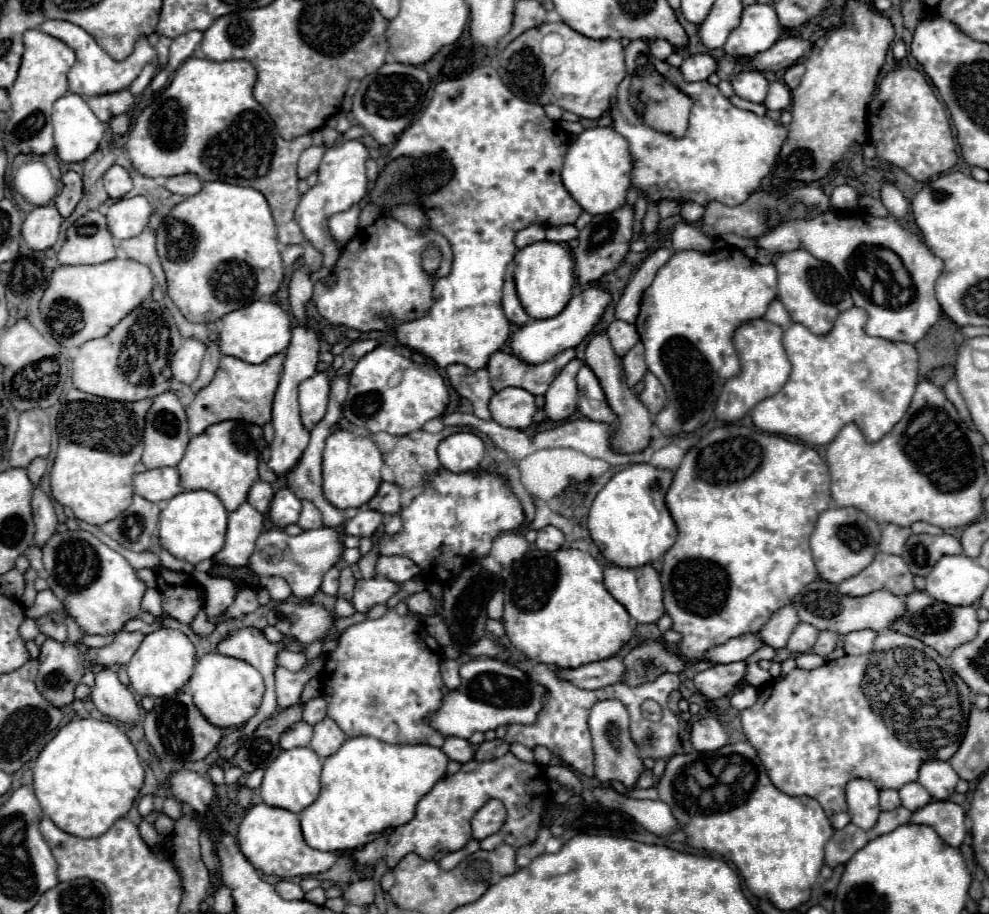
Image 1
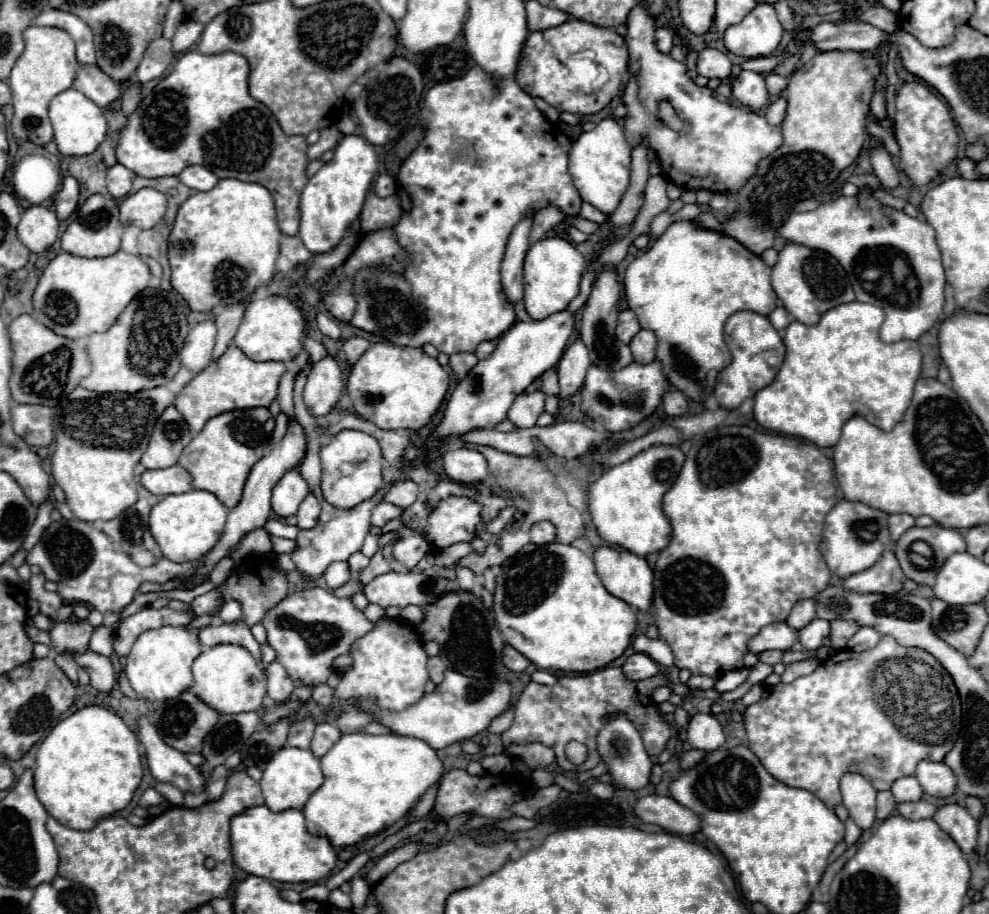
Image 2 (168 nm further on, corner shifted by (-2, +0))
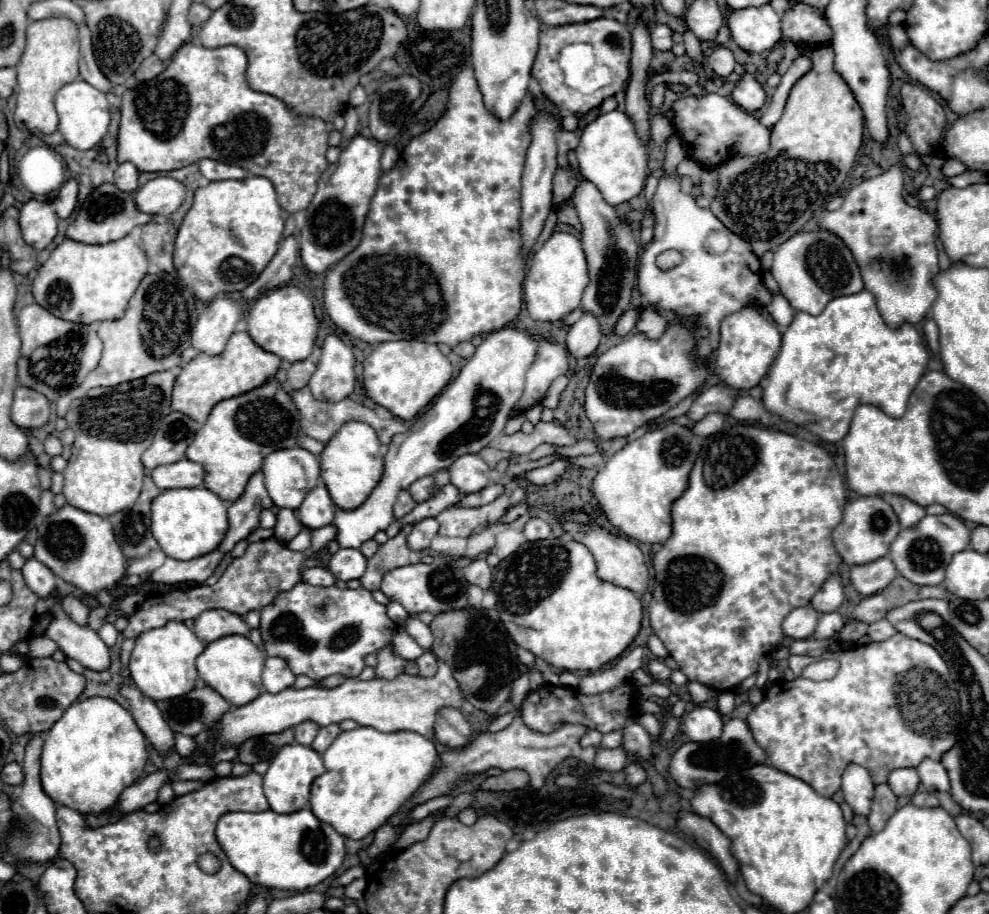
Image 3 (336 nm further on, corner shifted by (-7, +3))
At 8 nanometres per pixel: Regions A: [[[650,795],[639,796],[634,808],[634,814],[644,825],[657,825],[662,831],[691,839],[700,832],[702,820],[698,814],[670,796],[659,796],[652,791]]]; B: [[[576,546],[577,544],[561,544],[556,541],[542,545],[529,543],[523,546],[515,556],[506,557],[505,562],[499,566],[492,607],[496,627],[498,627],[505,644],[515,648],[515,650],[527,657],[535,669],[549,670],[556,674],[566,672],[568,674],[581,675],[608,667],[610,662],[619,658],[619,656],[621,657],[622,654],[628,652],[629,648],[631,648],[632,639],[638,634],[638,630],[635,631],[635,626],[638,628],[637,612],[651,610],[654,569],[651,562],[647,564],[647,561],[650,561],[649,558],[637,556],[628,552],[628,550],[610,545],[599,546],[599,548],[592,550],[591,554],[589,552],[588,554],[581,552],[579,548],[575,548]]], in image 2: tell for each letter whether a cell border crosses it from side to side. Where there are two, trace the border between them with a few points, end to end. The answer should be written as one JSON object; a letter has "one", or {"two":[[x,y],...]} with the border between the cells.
{"A":"one","B":{"two":[[591,554],[590,556],[602,585],[637,611]]}}

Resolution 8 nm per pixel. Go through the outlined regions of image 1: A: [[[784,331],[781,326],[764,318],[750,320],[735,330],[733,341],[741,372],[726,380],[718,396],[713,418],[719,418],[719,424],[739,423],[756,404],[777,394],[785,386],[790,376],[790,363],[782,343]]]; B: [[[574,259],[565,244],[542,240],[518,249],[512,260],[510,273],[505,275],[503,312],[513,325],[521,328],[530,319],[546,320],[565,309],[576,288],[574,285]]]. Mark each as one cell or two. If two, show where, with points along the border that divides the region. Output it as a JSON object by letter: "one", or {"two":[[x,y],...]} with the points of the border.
{"A":"one","B":{"two":[[510,272],[517,297],[522,308],[530,318]]}}

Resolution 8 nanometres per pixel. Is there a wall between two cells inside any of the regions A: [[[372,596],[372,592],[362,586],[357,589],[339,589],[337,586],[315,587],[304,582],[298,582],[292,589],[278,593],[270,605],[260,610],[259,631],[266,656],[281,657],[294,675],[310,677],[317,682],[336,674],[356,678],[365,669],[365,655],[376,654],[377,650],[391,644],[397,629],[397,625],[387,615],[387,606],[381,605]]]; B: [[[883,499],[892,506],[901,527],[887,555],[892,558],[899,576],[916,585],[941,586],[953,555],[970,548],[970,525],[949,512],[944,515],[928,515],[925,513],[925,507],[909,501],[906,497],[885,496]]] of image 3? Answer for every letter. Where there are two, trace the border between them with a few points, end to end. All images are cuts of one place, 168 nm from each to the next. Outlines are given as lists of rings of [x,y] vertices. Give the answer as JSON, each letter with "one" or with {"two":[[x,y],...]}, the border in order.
{"A":"one","B":{"two":[[927,514],[915,525],[901,529]]}}

